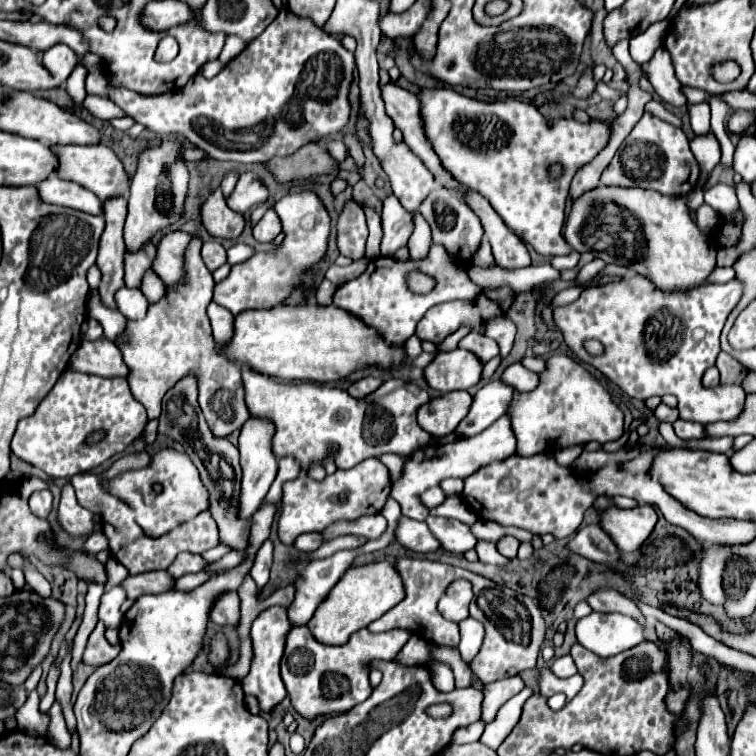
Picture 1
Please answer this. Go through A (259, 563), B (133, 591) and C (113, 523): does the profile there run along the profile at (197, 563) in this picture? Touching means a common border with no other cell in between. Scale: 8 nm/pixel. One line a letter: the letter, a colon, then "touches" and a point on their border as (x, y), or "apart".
A: apart
B: touches (171, 573)
C: touches (183, 551)

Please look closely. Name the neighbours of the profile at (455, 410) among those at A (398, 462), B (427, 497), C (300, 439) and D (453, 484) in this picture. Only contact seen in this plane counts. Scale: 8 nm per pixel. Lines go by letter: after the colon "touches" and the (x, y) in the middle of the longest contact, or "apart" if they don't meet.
A: apart
B: apart
C: touches (418, 422)
D: apart

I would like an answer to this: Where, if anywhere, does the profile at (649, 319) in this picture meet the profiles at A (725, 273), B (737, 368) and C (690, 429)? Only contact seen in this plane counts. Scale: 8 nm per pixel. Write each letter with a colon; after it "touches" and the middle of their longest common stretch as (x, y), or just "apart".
A: touches (721, 283)
B: touches (729, 384)
C: touches (691, 421)

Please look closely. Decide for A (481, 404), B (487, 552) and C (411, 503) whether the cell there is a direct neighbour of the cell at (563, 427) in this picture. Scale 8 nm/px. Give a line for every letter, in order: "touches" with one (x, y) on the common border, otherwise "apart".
A: touches (511, 401)
B: apart
C: touches (513, 431)

